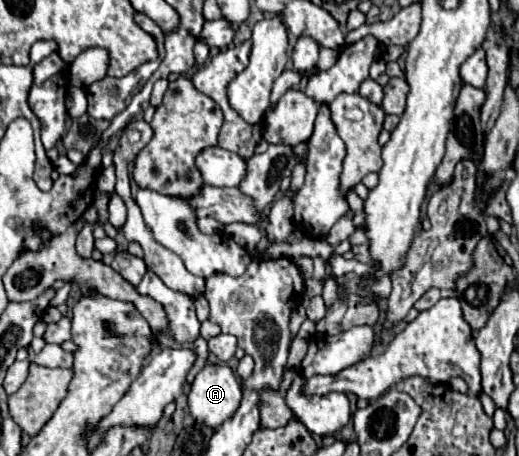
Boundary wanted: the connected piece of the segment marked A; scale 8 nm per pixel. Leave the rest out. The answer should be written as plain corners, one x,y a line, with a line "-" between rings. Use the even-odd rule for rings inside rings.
205,364
189,390
191,416
211,428
229,420
241,402
241,384
227,364

